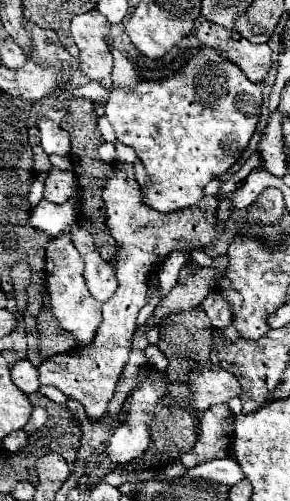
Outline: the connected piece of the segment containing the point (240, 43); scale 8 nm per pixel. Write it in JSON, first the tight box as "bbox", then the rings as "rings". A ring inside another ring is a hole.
{"bbox":[195,20,273,82],"rings":[[[207,20],[199,24],[195,36],[199,42],[215,46],[227,60],[239,64],[239,68],[251,82],[261,82],[273,64],[273,52],[267,44],[251,44],[245,38],[239,38],[239,34],[235,34],[233,30],[215,26]]]}

